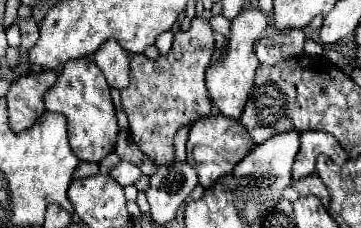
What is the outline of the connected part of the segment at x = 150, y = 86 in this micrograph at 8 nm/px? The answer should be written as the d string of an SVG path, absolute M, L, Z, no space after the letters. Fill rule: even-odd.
M195 17L187 33L177 33L173 47L159 59L149 59L143 53L131 59L131 83L121 89L121 105L129 119L129 131L135 145L155 163L171 163L175 157L173 139L183 125L191 125L211 113L211 99L205 87L205 69L211 63L215 49L209 21Z

